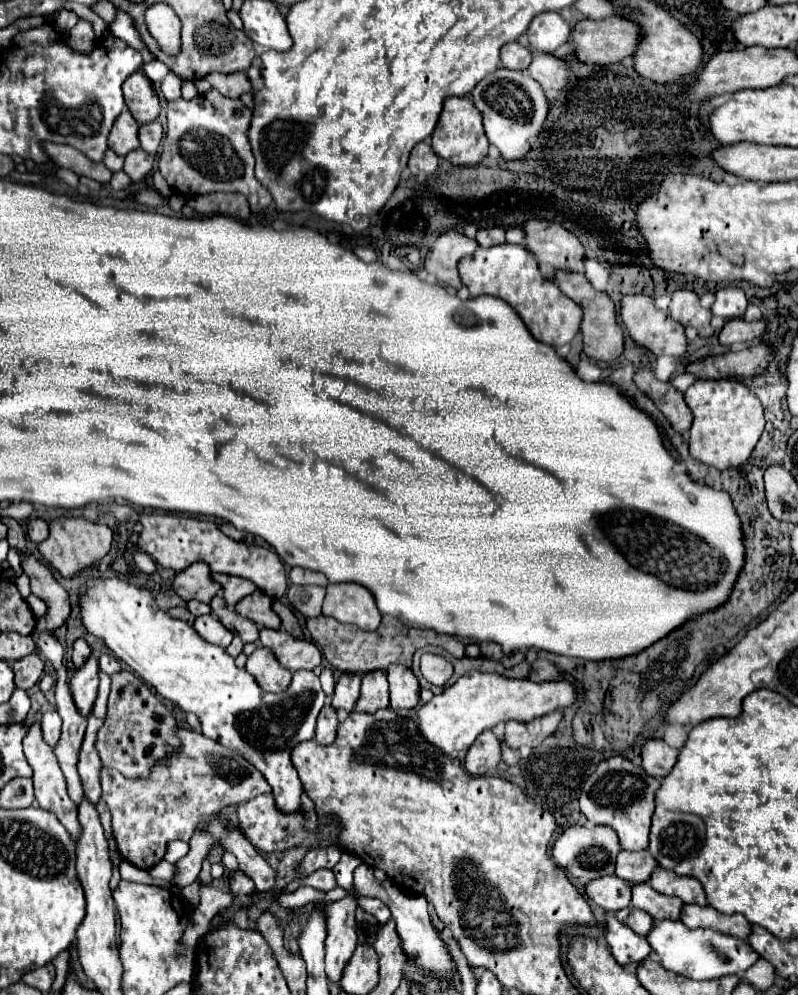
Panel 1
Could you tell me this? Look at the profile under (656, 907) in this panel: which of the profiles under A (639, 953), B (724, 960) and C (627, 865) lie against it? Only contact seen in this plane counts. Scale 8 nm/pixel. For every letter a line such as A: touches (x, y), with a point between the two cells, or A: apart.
A: apart
B: touches (669, 918)
C: touches (640, 882)

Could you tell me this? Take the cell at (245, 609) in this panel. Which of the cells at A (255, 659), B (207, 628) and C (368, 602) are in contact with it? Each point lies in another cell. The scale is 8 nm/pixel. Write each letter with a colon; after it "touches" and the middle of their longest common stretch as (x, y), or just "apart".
A: apart
B: apart
C: apart

